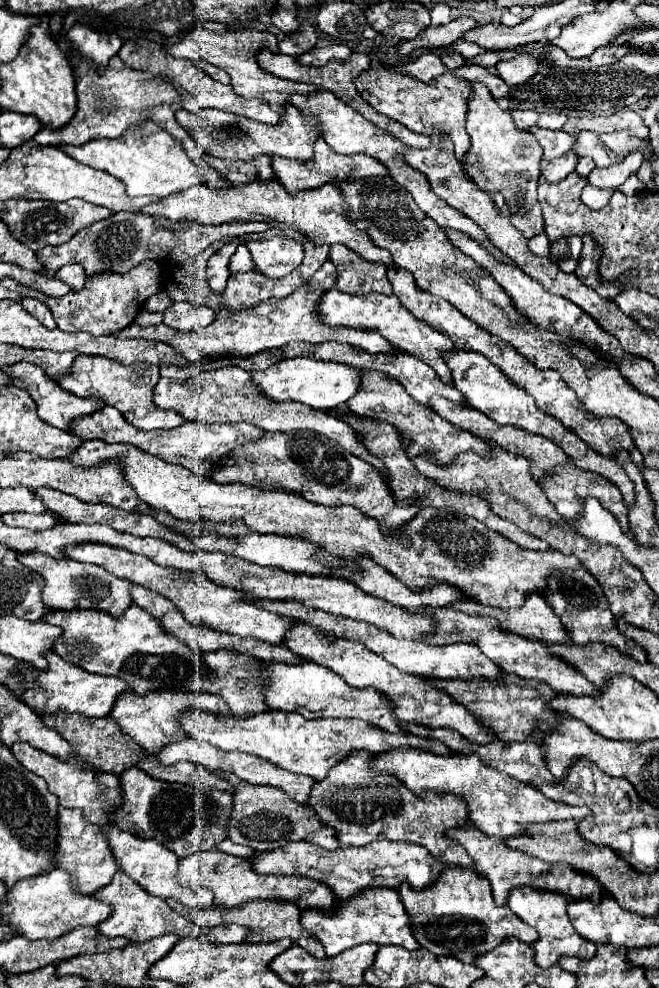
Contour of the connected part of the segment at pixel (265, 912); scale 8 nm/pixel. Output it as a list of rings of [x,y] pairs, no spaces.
[[[247,901],[247,905],[235,907],[233,909],[237,915],[243,915],[243,925],[249,929],[247,935],[247,943],[267,943],[267,941],[279,941],[283,937],[289,937],[295,945],[307,949],[313,957],[321,959],[325,957],[323,945],[319,941],[315,941],[299,923],[301,919],[301,911],[295,903],[291,901]]]

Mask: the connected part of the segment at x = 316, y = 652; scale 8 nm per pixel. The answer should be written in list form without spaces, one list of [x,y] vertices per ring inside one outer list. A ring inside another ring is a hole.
[[[291,623],[291,629],[287,631],[287,637],[283,637],[283,645],[293,651],[295,655],[313,661],[317,665],[323,665],[337,673],[347,685],[365,689],[373,687],[379,693],[383,693],[389,703],[391,711],[399,721],[405,723],[417,723],[427,729],[453,729],[461,733],[465,739],[475,743],[489,743],[495,741],[487,729],[483,729],[463,705],[457,705],[447,693],[439,693],[439,689],[431,687],[423,677],[419,675],[407,675],[399,669],[395,669],[391,663],[387,663],[377,653],[371,653],[367,647],[359,645],[359,641],[347,641],[347,639],[331,639],[327,633],[317,631],[313,625],[307,623]]]

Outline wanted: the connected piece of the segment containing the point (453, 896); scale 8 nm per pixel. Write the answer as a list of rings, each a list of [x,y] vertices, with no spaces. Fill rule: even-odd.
[[[447,867],[439,875],[435,885],[429,885],[423,891],[415,891],[409,885],[399,889],[401,901],[411,917],[411,931],[419,945],[435,955],[455,957],[463,963],[473,963],[473,959],[507,937],[517,937],[523,943],[537,941],[535,929],[523,925],[515,913],[507,907],[497,907],[491,897],[489,881],[479,875],[475,869],[465,867]]]

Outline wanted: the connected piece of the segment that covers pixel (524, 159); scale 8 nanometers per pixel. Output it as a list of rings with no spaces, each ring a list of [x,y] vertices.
[[[471,83],[471,95],[467,101],[467,133],[471,137],[471,147],[463,159],[465,177],[469,177],[479,189],[493,195],[501,193],[511,209],[511,223],[531,239],[543,233],[543,217],[537,201],[537,181],[539,181],[539,161],[543,159],[543,149],[537,139],[515,127],[509,111],[503,111],[491,97],[485,85]]]

